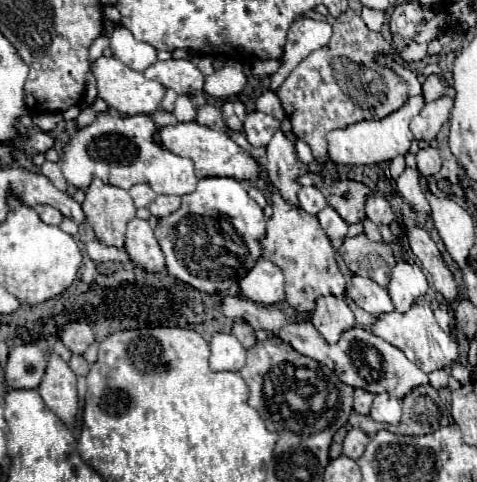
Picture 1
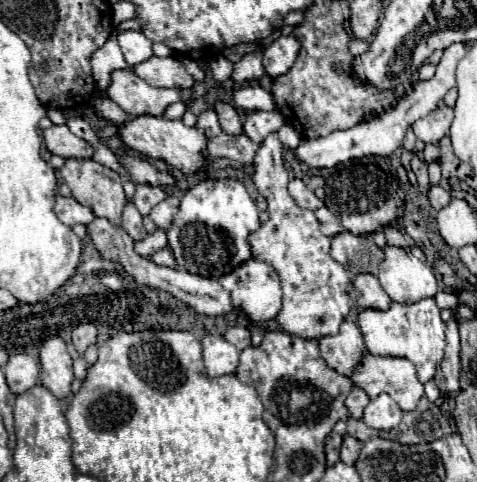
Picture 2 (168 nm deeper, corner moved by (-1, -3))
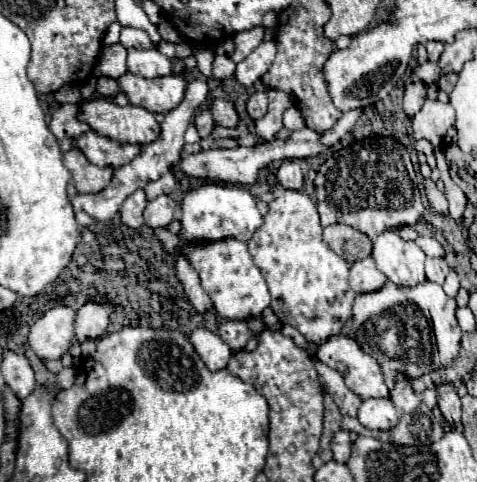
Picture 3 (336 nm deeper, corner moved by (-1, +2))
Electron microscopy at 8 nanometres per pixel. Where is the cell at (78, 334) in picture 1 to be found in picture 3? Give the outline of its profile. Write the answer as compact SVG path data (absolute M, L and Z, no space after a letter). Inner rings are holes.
M86 303L78 315L76 315L76 339L80 343L88 339L98 339L104 335L108 327L108 315L112 313L112 305L96 305L96 303Z

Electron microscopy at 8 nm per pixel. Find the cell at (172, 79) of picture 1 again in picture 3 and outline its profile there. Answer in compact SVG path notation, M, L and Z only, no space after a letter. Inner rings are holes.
M156 47L128 49L128 71L146 79L166 77L172 75L172 59L162 55Z

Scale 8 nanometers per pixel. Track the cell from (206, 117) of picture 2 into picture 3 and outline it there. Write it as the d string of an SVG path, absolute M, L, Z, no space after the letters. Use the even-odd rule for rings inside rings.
M208 109L200 111L200 113L196 115L194 123L196 123L196 129L198 129L198 133L200 133L202 139L208 137L208 135L214 131L214 127L216 127L216 123L214 123L214 119L212 119L212 113L210 113Z

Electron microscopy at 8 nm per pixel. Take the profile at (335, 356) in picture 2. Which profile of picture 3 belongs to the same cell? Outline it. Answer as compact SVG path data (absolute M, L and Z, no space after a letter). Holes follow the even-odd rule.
M334 335L324 341L316 351L318 361L340 371L346 385L362 399L388 397L380 365L372 355L364 353L362 347L350 335Z

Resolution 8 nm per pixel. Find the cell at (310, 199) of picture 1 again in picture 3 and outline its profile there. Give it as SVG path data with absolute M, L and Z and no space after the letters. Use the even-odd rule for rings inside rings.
M282 161L276 169L276 177L286 189L294 189L294 191L304 189L304 175L296 161Z

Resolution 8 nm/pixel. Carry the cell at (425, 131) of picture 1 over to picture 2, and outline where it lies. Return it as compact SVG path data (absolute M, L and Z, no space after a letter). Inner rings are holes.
M438 106L428 116L416 120L412 128L414 128L414 134L418 140L422 140L426 144L438 144L448 134L452 118L454 118L452 108Z

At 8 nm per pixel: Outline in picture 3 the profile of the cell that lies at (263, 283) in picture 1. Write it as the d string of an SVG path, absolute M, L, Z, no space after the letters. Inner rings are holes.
M226 239L208 245L184 245L190 263L200 275L204 291L210 295L214 309L224 319L252 319L260 317L270 305L270 291L264 273L252 261L246 243L236 239Z

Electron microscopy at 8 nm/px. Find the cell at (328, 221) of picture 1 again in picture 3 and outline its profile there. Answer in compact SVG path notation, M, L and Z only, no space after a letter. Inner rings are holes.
M318 203L318 213L320 213L322 227L328 227L328 225L336 223L336 211L330 209L326 203Z

